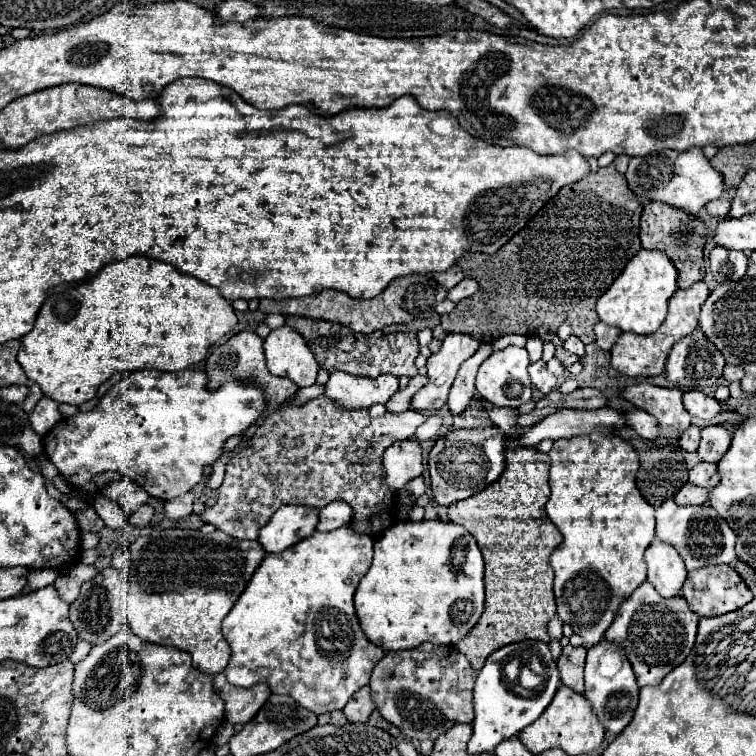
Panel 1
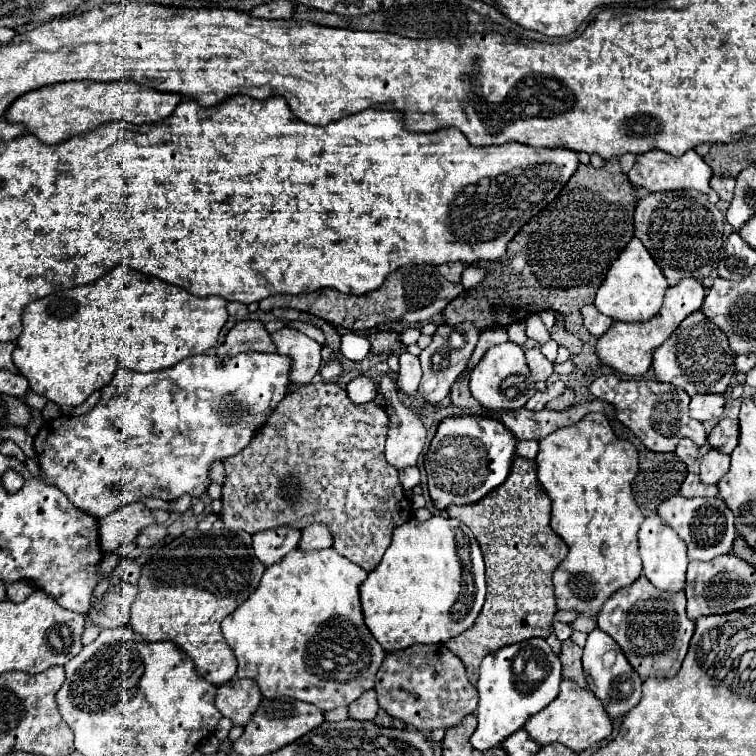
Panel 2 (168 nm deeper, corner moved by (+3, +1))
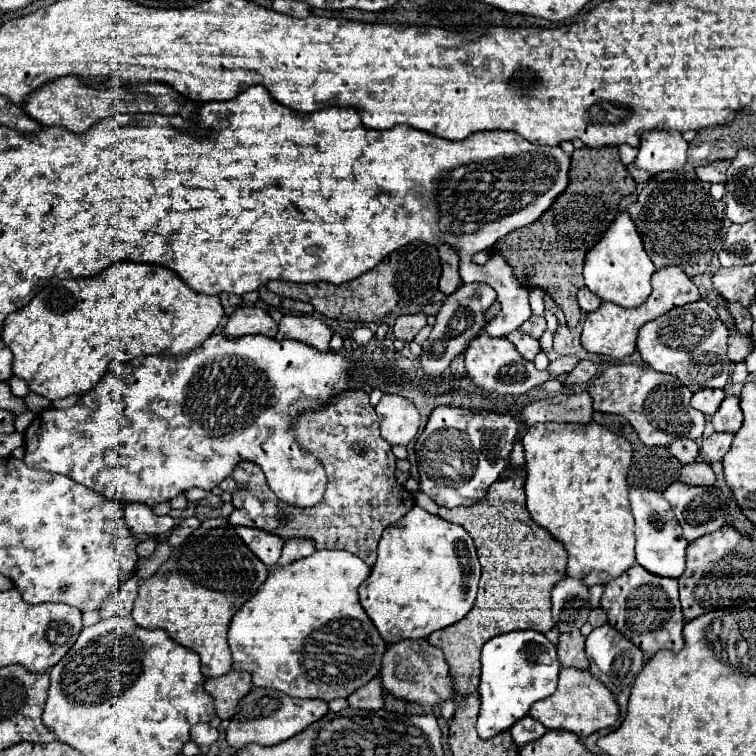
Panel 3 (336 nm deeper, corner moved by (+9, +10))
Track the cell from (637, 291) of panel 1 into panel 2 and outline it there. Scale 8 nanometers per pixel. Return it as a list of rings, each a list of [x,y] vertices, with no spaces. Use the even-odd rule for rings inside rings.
[[[631,238],[627,250],[623,250],[623,254],[619,254],[619,258],[611,264],[611,270],[607,272],[607,278],[603,278],[603,286],[599,286],[599,294],[595,294],[593,304],[599,312],[613,320],[645,322],[659,312],[667,288],[669,284],[647,248],[637,238]]]

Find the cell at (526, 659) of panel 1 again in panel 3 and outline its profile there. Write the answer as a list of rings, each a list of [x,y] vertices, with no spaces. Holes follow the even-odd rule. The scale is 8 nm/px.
[[[511,631],[489,639],[481,649],[481,711],[477,719],[477,733],[481,739],[491,739],[507,731],[515,721],[525,717],[531,705],[553,695],[557,687],[559,661],[555,645],[539,631]]]

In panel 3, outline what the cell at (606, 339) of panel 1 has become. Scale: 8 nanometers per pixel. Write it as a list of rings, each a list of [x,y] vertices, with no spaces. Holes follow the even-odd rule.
[[[585,287],[577,293],[577,303],[579,303],[583,313],[593,313],[601,305],[601,301],[589,289],[585,289]]]

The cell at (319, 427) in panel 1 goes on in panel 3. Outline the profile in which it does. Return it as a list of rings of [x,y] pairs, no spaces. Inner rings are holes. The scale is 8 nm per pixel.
[[[347,391],[317,409],[303,411],[293,421],[293,433],[299,445],[313,453],[325,467],[327,489],[321,503],[311,509],[279,503],[277,497],[267,491],[261,467],[251,461],[241,461],[231,473],[239,487],[233,491],[231,503],[235,509],[229,515],[229,523],[265,529],[283,539],[311,537],[317,549],[343,549],[361,557],[367,565],[373,565],[383,529],[399,521],[415,505],[415,499],[395,481],[395,455],[379,433],[379,417],[369,403],[369,395],[363,391]],[[357,443],[363,445],[361,453],[355,451]]]

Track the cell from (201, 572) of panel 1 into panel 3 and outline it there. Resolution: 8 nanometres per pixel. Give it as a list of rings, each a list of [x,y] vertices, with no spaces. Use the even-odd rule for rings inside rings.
[[[205,519],[185,543],[173,549],[159,571],[139,583],[131,611],[133,621],[145,629],[165,629],[173,641],[193,649],[201,657],[205,677],[221,677],[231,669],[227,629],[233,613],[259,589],[267,567],[225,519]]]

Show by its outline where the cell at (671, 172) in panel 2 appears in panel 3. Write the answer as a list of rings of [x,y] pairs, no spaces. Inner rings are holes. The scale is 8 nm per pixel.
[[[649,131],[641,137],[635,167],[657,175],[661,171],[681,171],[687,163],[687,141],[681,133]]]

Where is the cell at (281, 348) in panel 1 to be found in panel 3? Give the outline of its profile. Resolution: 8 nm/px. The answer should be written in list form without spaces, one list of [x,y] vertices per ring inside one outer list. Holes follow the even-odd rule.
[[[283,315],[275,339],[295,339],[325,353],[329,351],[331,329],[323,321],[309,315]]]

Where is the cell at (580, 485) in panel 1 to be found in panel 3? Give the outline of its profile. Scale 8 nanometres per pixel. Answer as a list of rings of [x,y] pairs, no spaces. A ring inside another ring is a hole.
[[[541,423],[533,425],[523,433],[525,449],[525,495],[527,509],[533,521],[545,527],[557,541],[567,549],[567,577],[579,579],[583,585],[607,585],[609,581],[623,575],[635,561],[635,523],[629,507],[627,471],[631,465],[631,445],[621,437],[611,433],[607,427],[589,423]]]

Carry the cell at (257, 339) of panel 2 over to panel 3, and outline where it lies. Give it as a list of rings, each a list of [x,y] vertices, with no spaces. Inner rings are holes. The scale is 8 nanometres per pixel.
[[[241,307],[237,309],[223,327],[223,335],[227,337],[241,337],[241,335],[267,335],[275,337],[277,323],[259,307]]]

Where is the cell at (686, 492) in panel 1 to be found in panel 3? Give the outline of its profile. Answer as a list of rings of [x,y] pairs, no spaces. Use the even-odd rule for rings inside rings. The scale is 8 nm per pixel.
[[[695,461],[695,463],[687,463],[681,467],[681,481],[685,485],[715,485],[715,473],[709,465],[705,465],[703,461]]]

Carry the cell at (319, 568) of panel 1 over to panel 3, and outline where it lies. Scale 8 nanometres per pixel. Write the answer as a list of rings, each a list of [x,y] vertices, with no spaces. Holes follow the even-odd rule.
[[[317,549],[313,555],[289,565],[269,565],[267,573],[265,583],[239,607],[229,623],[229,647],[235,671],[251,673],[257,687],[273,687],[289,697],[317,697],[321,701],[349,697],[349,693],[379,673],[385,641],[357,597],[359,585],[371,573],[365,561],[347,551]]]

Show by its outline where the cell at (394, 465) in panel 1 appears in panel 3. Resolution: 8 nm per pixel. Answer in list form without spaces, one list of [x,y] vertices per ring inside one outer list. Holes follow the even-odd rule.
[[[385,393],[375,411],[381,423],[381,437],[391,445],[407,445],[417,435],[419,411],[409,399]]]

